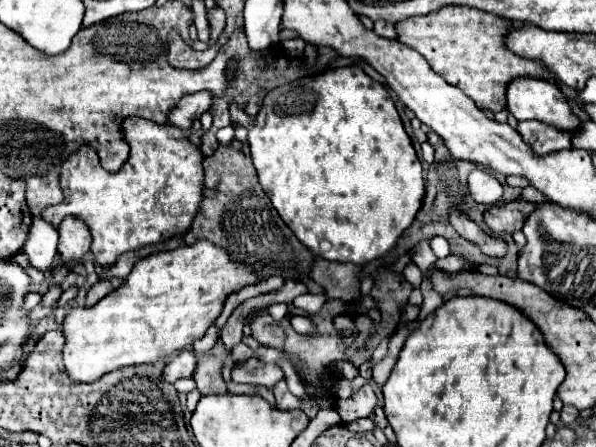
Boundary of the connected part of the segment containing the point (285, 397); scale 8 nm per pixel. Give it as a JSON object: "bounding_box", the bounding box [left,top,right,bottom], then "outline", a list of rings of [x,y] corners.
{"bounding_box":[274,379,318,419],"outline":[[[282,379],[280,383],[276,383],[276,387],[274,387],[274,395],[276,395],[276,405],[280,407],[280,409],[302,409],[302,411],[306,411],[308,415],[310,415],[310,419],[316,415],[316,411],[318,411],[318,405],[312,401],[304,401],[304,399],[298,399],[298,397],[294,397],[290,391],[288,391],[288,387],[286,387],[286,381]]]}

